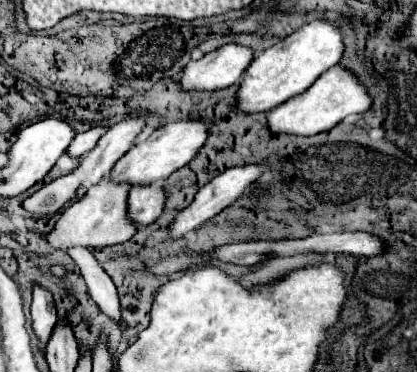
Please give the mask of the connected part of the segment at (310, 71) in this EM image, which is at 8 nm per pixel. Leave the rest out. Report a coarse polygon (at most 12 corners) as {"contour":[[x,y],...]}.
{"contour":[[314,19],[250,63],[238,109],[306,91],[344,55],[334,21]]}

